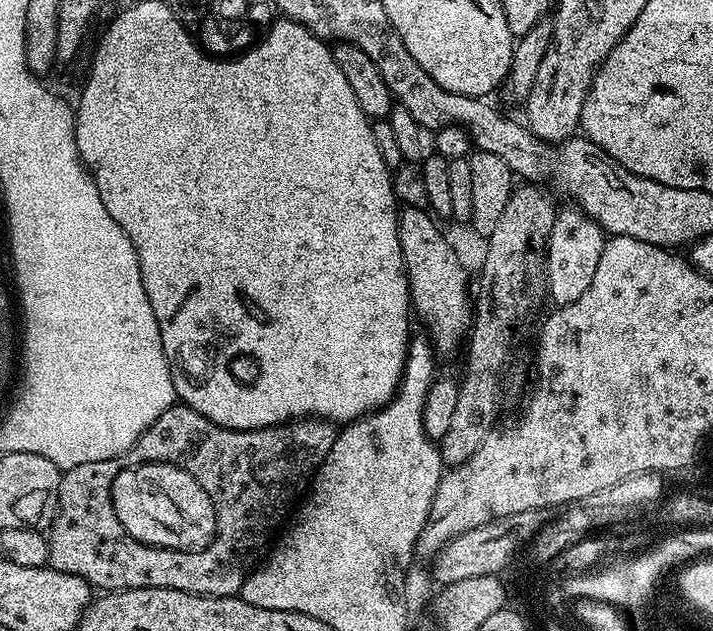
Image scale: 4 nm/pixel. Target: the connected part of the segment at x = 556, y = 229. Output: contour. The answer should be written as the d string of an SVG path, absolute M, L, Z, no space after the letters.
M575 206L561 207L554 218L554 226L550 226L546 237L546 247L542 252L546 296L559 306L578 302L583 292L590 287L598 266L598 258L602 258L602 250L606 233L585 212Z

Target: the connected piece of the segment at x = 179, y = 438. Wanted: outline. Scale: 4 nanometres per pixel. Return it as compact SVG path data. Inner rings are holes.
M177 402L171 408L167 408L136 439L136 445L124 453L122 459L82 462L82 466L74 466L61 475L60 489L56 495L56 510L50 520L52 529L47 529L46 532L48 564L54 570L82 578L96 590L121 592L127 588L165 588L199 596L237 595L248 575L257 567L258 561L273 543L278 529L285 523L284 515L293 511L294 505L309 487L326 454L330 454L330 446L334 446L337 435L338 428L333 421L319 418L290 420L286 424L254 430L223 428L210 422L210 418L198 414L198 410L188 407L183 402ZM134 464L173 464L189 472L198 482L198 486L202 486L202 490L210 494L210 502L214 502L216 511L218 531L203 550L179 552L173 548L155 548L152 544L138 542L138 538L129 534L122 522L118 522L118 514L114 514L112 505L114 478L118 478L118 474L126 465Z

